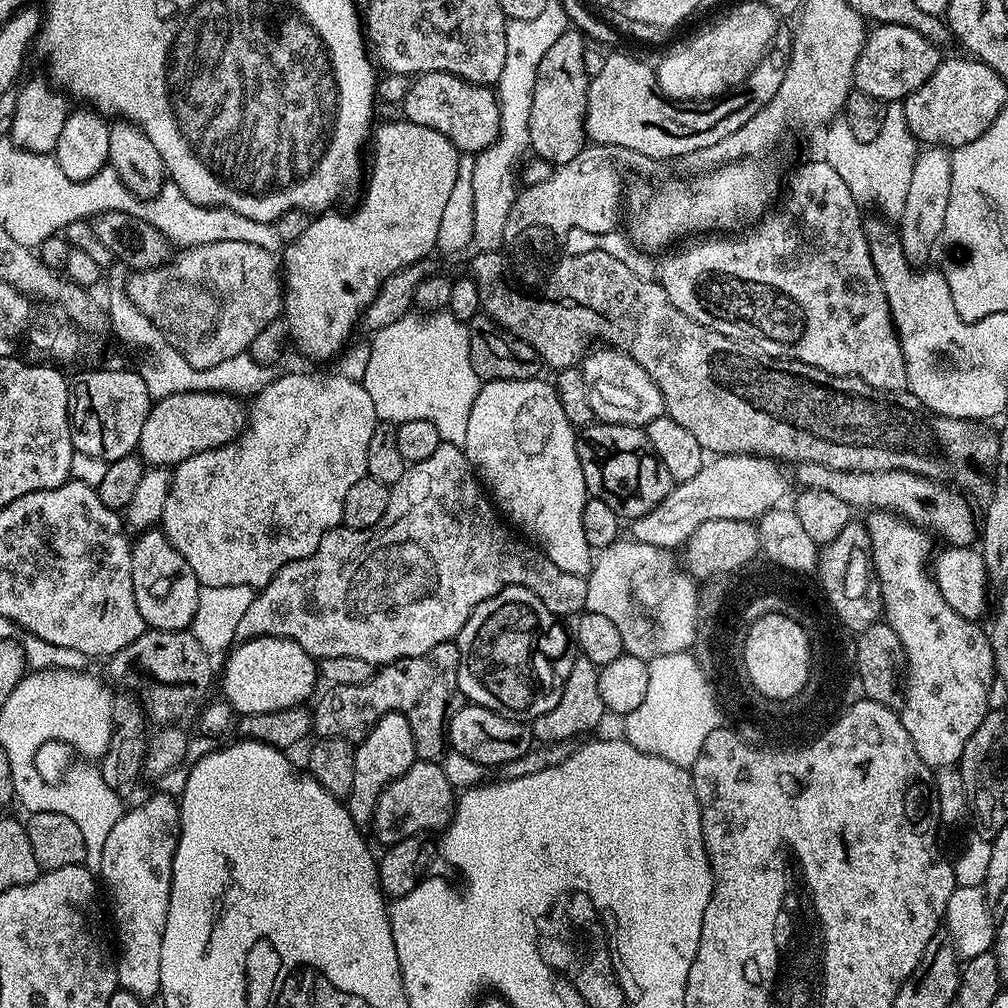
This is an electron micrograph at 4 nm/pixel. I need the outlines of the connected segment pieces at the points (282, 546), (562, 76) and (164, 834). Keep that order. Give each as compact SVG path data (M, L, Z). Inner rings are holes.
M288 372L285 376L277 375L270 382L270 386L263 388L251 401L250 411L247 413L247 427L239 437L220 448L208 448L205 452L194 454L194 458L176 465L172 472L170 494L166 498L162 531L174 546L174 550L178 550L178 554L182 554L186 562L190 562L190 570L194 570L201 586L248 586L255 590L265 588L274 578L274 574L282 570L282 566L314 554L324 535L341 523L342 506L346 502L350 486L354 486L354 482L358 482L358 478L367 473L366 450L370 447L370 434L374 434L377 423L374 402L370 402L370 394L366 394L359 379L335 376L332 372Z
M567 30L550 46L550 50L546 51L538 64L533 90L533 105L530 106L530 148L539 159L553 166L559 166L578 158L580 151L586 147L584 119L588 105L588 81L590 77L586 70L586 62L583 61L585 47L586 40L580 32Z
M152 796L145 804L121 814L106 837L106 846L102 846L98 876L107 903L112 903L111 923L116 923L116 978L123 991L143 1001L160 994L162 938L168 934L166 914L170 910L172 863L179 834L179 803L173 797L171 800L168 796Z

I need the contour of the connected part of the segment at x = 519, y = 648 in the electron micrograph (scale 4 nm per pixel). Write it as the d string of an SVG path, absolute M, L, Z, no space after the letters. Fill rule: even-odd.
M509 586L494 598L486 598L472 611L458 637L461 697L506 718L525 722L554 710L558 698L562 698L566 678L570 678L570 666L577 658L569 629L567 632L560 624L563 623L542 606L542 598L522 586ZM543 652L548 652L548 684L543 684L532 669L532 659Z

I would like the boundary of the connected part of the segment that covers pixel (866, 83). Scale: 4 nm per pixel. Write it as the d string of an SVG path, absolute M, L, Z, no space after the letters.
M877 24L864 37L862 54L858 54L852 75L854 88L885 102L903 101L905 96L918 90L918 86L922 86L930 74L934 74L942 59L940 52L941 49L922 38L918 30L893 24Z

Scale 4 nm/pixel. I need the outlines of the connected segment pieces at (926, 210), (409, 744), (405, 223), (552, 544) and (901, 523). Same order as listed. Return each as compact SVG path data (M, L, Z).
M928 146L919 153L916 165L913 166L910 188L907 191L906 208L898 221L898 231L902 250L908 263L913 266L924 266L932 247L941 239L943 223L950 219L946 206L950 198L952 181L952 158L949 149L943 146Z
M387 712L384 717L366 734L366 738L355 745L354 754L354 786L350 786L350 794L346 798L348 813L354 822L361 826L372 823L374 806L382 794L382 790L390 782L394 782L418 758L414 734L410 730L410 722L397 712Z
M403 118L379 128L380 125L370 140L372 168L370 164L360 205L349 216L329 210L312 218L307 229L282 252L282 316L288 321L288 334L294 348L312 360L328 360L338 355L383 283L404 267L432 256L438 238L438 222L458 175L461 153L438 134L438 130L412 124Z
M544 378L489 380L481 383L478 398L474 398L474 406L470 406L470 422L462 447L495 507L513 525L521 524L529 537L536 536L535 543L554 566L568 574L587 577L592 569L594 549L588 545L586 533L582 531L582 510L590 497L578 458L577 439L577 429L566 416L566 410L562 410L555 383L548 381L547 384Z
M872 510L867 513L867 516L866 523L868 525L868 533L870 534L870 546L872 547L872 565L876 570L876 577L880 583L880 593L884 599L882 616L885 621L888 619L886 624L890 629L891 635L901 642L903 659L906 661L906 671L908 670L908 681L905 679L902 684L904 704L898 709L900 721L902 726L906 726L906 734L910 734L910 738L914 742L914 750L918 754L921 765L928 767L929 764L932 770L959 765L960 755L970 738L970 734L974 734L974 730L978 730L978 722L982 722L982 718L990 710L988 695L992 692L992 684L994 688L996 666L994 664L994 650L992 649L988 632L985 629L980 629L981 625L977 621L962 618L962 614L958 614L958 610L950 610L950 605L946 602L946 598L942 598L942 594L936 585L936 578L930 571L930 561L934 556L934 547L932 548L933 537L925 529L918 527L917 524L909 524L903 516L898 516L894 512L877 512Z

